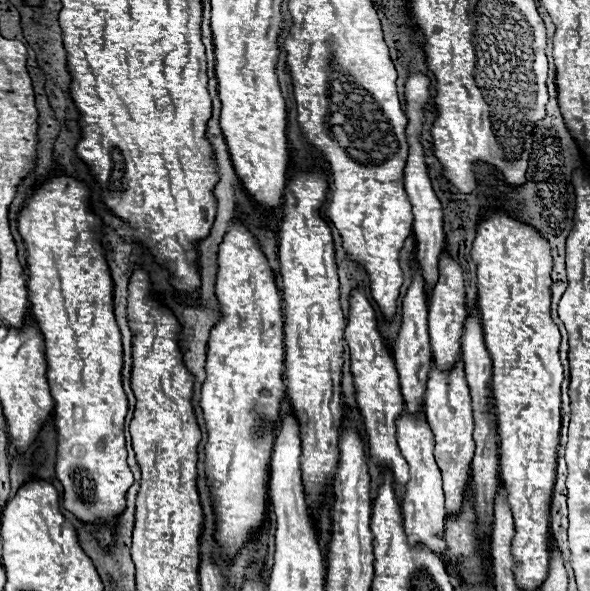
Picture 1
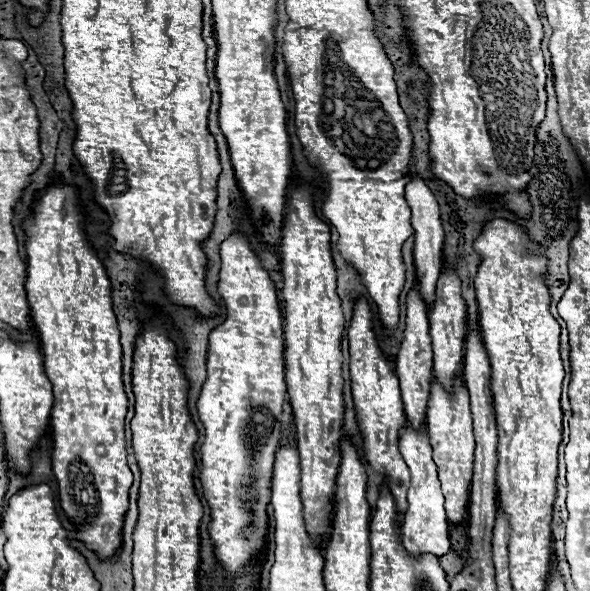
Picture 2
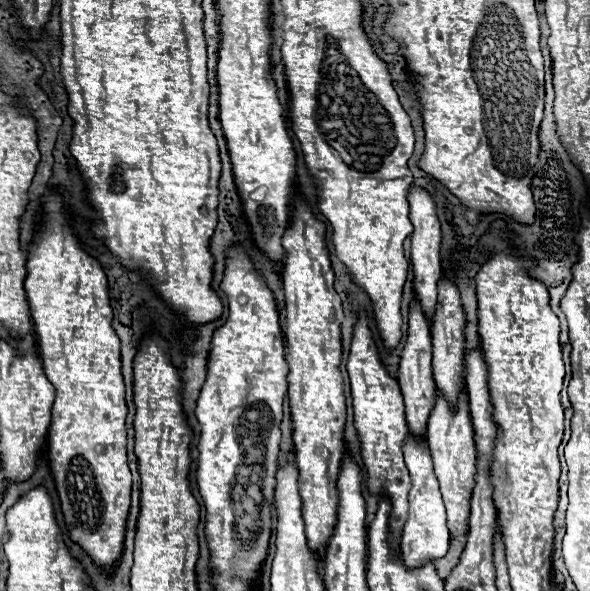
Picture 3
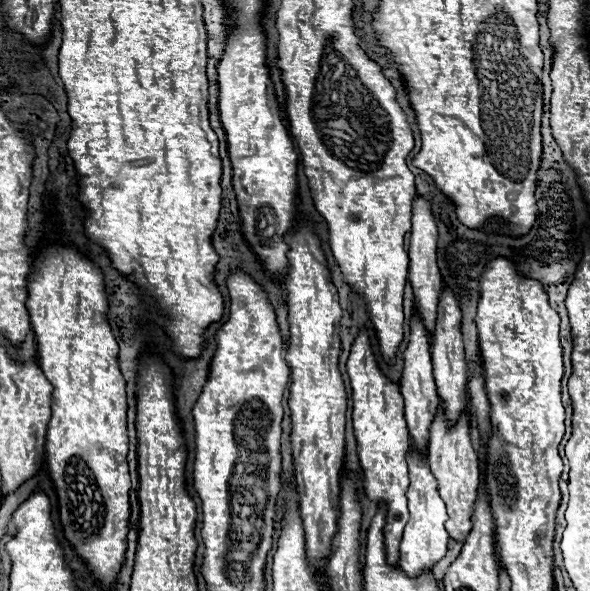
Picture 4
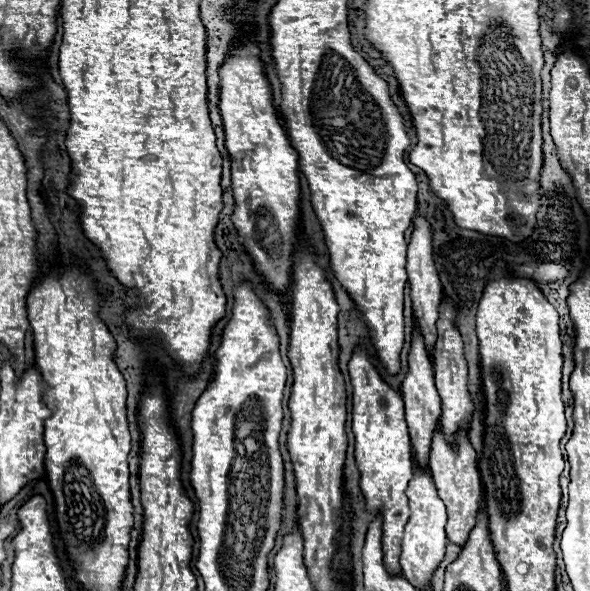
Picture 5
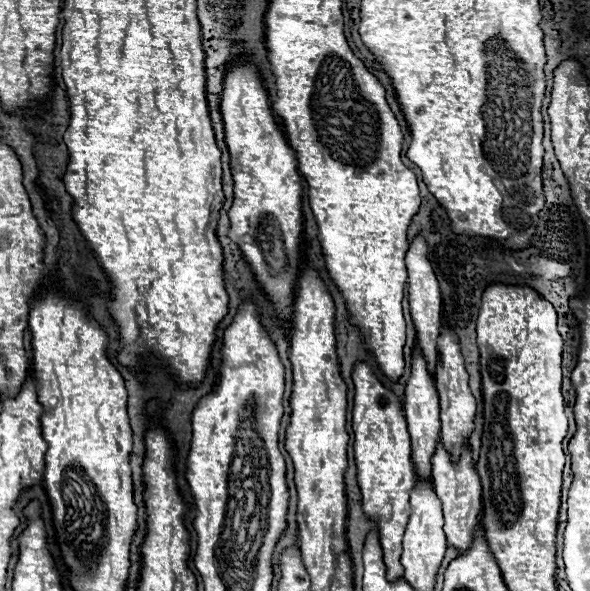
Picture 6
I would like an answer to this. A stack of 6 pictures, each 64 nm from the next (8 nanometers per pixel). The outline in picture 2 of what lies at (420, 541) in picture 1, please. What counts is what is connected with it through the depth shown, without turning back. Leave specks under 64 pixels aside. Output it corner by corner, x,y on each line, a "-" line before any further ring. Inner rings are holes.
406,424
406,430
402,430
402,438
400,438
400,452
412,472
412,484
408,490
408,512
404,514
404,524
402,524
404,550
410,556
418,556
418,554
442,556
450,550
450,538
448,538
450,524
444,512
444,496
440,492
438,472
432,462
432,450
430,450
426,426
414,430

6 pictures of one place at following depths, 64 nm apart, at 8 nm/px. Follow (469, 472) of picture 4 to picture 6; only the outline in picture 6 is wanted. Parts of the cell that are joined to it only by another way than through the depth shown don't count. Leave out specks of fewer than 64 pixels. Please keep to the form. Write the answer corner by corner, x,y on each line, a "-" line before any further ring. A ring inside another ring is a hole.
438,442
436,454
432,458
432,484
434,484
436,496
442,502
444,532
446,532
448,546
456,548
458,554
466,554
466,550
472,544
474,528
478,526
478,516
482,512
482,502
480,502
482,486
480,486
480,478
478,478
474,466
472,466
472,452
470,452
470,448
466,446
462,450
462,458
458,462
450,462
450,456
446,456
444,446

